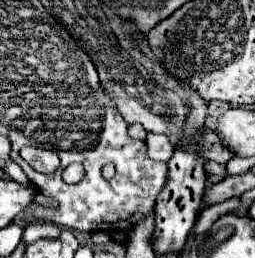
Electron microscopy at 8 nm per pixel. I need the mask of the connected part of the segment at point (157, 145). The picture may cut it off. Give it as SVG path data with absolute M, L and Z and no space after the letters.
M149 133L147 135L147 155L153 159L153 161L169 161L175 147L169 143L169 139L165 135L157 135L157 133Z

